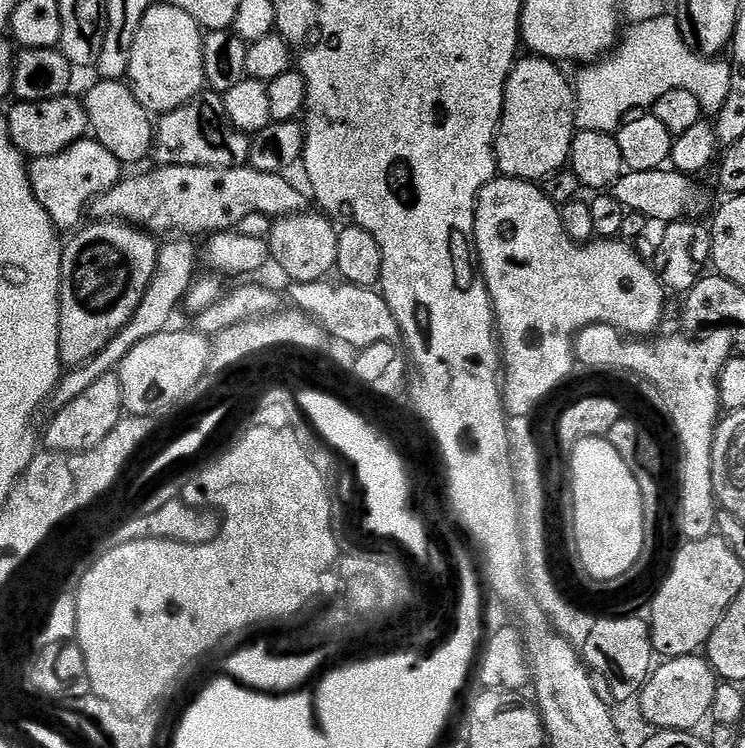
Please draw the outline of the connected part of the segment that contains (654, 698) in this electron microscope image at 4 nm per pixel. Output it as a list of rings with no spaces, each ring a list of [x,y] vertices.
[[[703,655],[673,656],[657,663],[648,681],[640,687],[640,716],[656,730],[692,732],[709,719],[714,706],[714,690],[718,677]]]

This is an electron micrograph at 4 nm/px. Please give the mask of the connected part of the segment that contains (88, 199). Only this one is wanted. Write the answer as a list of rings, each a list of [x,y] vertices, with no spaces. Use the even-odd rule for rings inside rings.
[[[85,138],[72,144],[53,156],[37,156],[28,164],[28,181],[34,190],[34,198],[46,210],[52,225],[58,230],[81,227],[80,219],[86,216],[97,196],[119,184],[122,179],[122,165],[106,146],[94,138]]]

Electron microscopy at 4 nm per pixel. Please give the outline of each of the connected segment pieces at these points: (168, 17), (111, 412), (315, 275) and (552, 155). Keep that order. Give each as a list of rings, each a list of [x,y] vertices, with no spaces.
[[[156,2],[146,10],[138,26],[138,34],[134,34],[126,80],[148,113],[173,112],[184,104],[191,104],[205,91],[202,62],[204,38],[200,23],[190,18],[186,10],[178,10],[178,6]]]
[[[111,372],[98,378],[98,382],[89,386],[83,394],[78,394],[74,402],[56,408],[53,413],[44,436],[42,432],[42,444],[47,451],[59,454],[93,452],[102,442],[106,442],[110,430],[114,430],[114,426],[118,426],[118,422],[125,415],[119,375]]]
[[[305,210],[295,216],[282,216],[272,220],[272,228],[268,231],[267,241],[268,241],[268,251],[270,253],[270,260],[273,265],[277,264],[286,275],[289,276],[289,281],[295,282],[297,284],[312,284],[315,280],[322,280],[333,275],[334,269],[336,267],[336,259],[338,258],[338,228],[335,223],[329,217],[323,214],[317,214],[311,210]]]
[[[531,54],[517,59],[512,65],[506,90],[504,109],[500,115],[500,127],[496,129],[496,166],[499,175],[513,176],[515,180],[543,182],[569,163],[572,154],[572,137],[576,135],[576,97],[571,79],[564,77],[559,63]]]

